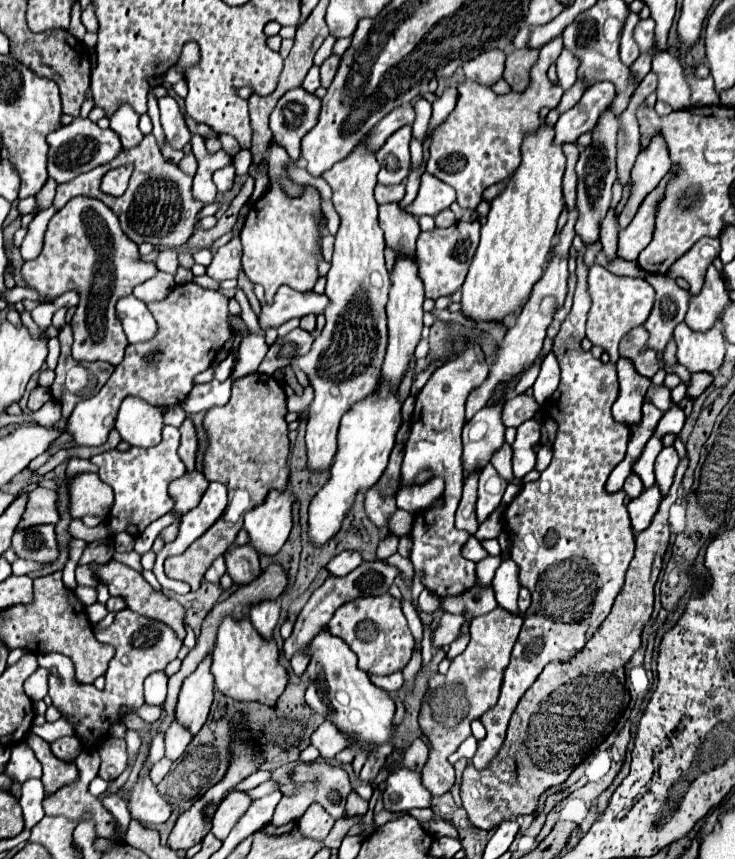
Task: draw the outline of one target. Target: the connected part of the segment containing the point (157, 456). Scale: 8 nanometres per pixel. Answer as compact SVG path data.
M163 426L163 440L151 448L129 448L127 452L109 450L91 458L93 464L99 466L99 478L109 484L115 492L115 504L107 518L111 534L121 530L139 536L153 520L167 514L175 500L171 500L169 484L187 472L185 464L177 456L179 448L179 430L175 426Z

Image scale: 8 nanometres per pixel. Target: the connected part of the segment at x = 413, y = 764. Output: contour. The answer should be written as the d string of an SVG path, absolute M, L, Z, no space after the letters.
M417 738L407 749L403 758L403 765L420 773L427 761L428 755L428 745L421 738Z

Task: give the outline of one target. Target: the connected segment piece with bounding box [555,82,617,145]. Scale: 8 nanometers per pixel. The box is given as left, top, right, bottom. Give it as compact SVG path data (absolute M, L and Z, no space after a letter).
M599 82L585 90L583 98L567 112L563 112L555 124L555 144L575 142L581 134L595 128L603 108L615 100L617 90L611 82Z

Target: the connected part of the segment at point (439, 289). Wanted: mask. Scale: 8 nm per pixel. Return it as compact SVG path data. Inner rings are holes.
M479 220L457 222L449 228L435 228L431 232L421 232L417 238L417 264L419 278L425 286L425 296L437 300L439 296L449 296L461 288L475 248L479 244Z

